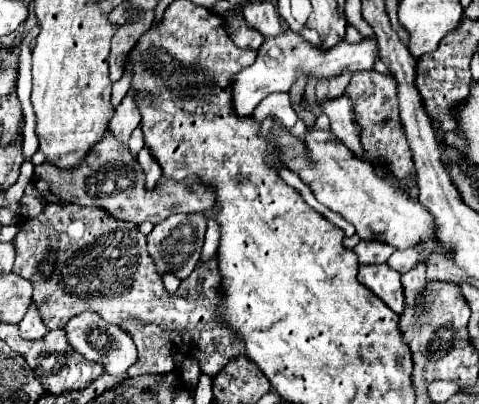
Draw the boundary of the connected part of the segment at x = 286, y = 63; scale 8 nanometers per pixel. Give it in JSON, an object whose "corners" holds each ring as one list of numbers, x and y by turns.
{"corners":[[286,29,282,35,276,37,268,37,260,49,258,49,258,57,256,61,238,71,238,75,234,75,234,79,230,79,230,89,234,93,234,111,238,111,238,115,252,115,254,107,268,97,270,93,288,93,292,83,298,79,300,71,306,71,308,75,316,75,316,77,334,77,338,73,342,73,344,69,348,71,370,71,374,69,376,59,380,57,378,47,374,41,360,41,360,43,338,43,338,47,332,47,330,51,318,51,318,47,310,47,310,43,306,43,300,35,294,35,294,31]]}

